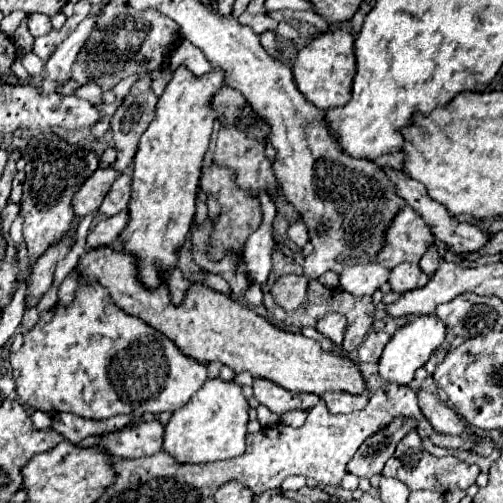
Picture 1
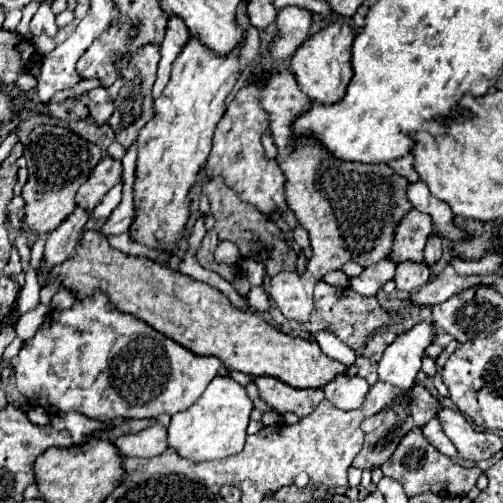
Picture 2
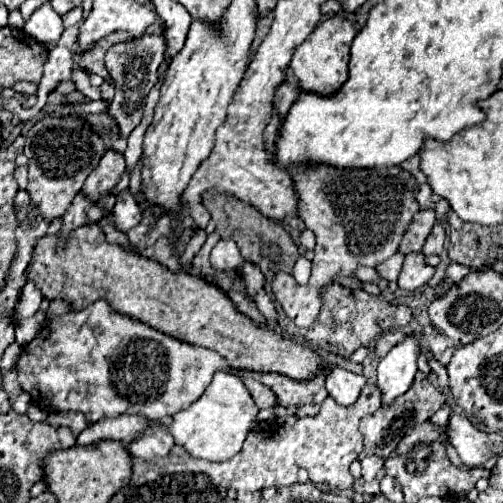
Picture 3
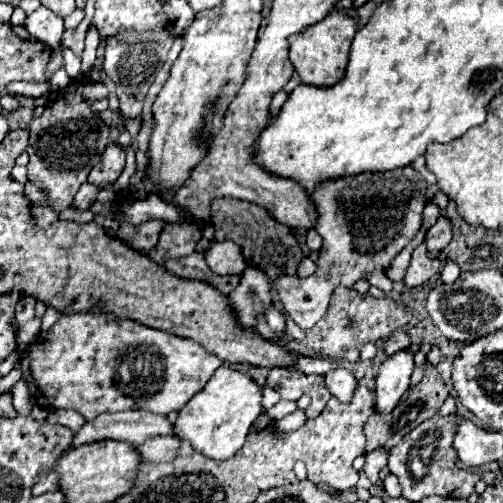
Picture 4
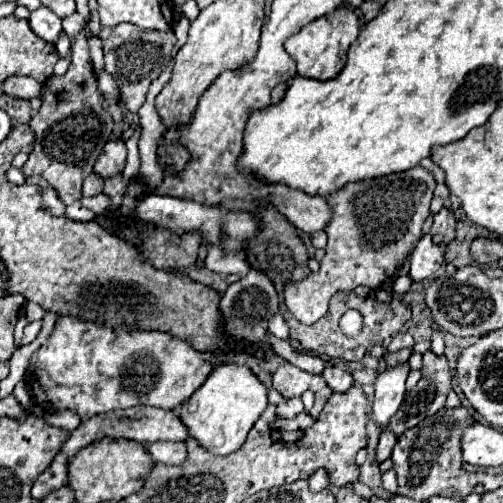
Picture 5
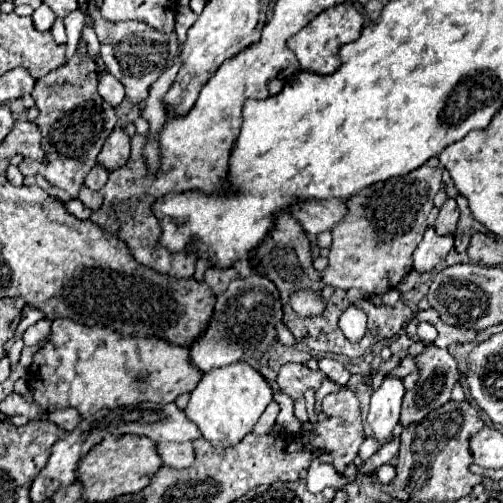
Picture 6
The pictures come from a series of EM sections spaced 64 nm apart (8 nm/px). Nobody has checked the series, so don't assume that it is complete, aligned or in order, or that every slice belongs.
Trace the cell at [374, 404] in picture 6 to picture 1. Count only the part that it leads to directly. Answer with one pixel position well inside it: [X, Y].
[413, 344]

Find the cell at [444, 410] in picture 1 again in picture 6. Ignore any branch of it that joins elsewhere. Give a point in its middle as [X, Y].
[491, 450]

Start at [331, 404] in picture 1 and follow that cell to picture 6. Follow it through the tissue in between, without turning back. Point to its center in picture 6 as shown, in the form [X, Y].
[336, 372]

